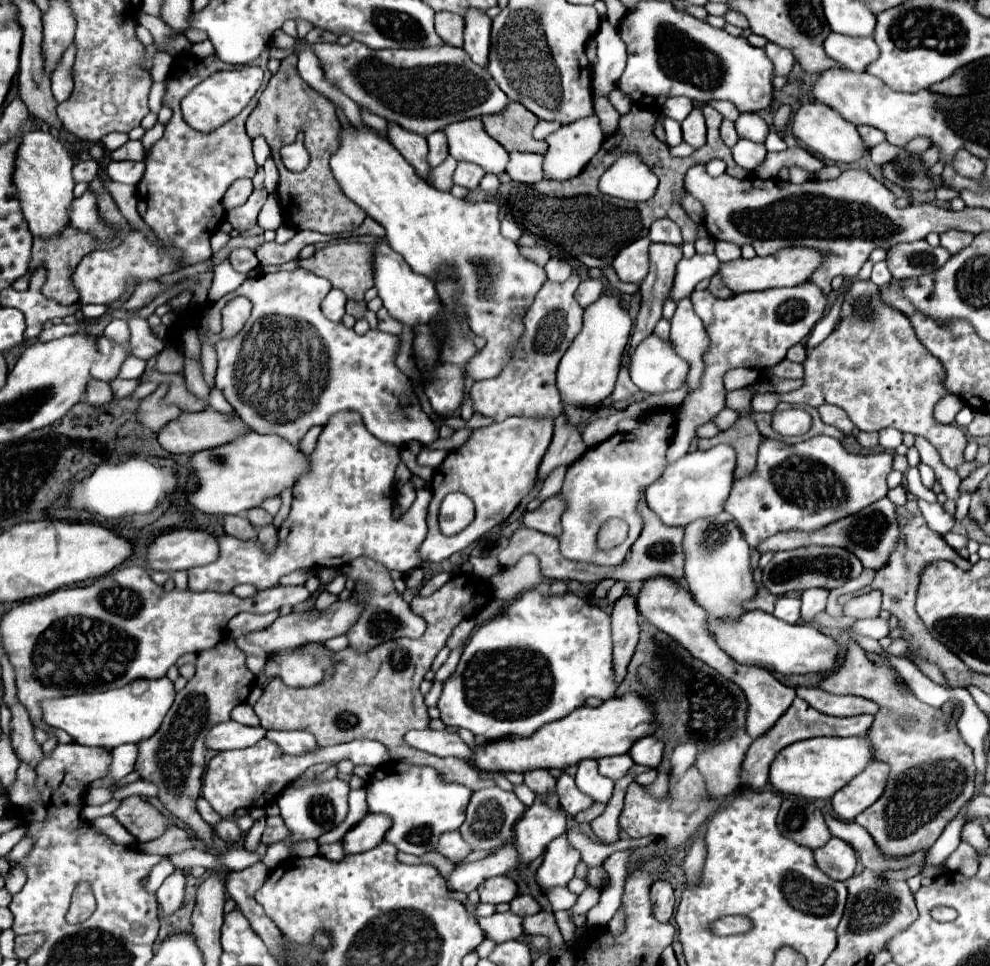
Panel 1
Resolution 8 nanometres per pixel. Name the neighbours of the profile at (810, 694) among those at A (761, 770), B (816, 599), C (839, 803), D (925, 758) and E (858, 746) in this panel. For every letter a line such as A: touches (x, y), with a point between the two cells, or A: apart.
A: touches (830, 714)
B: apart
C: apart
D: touches (851, 694)
E: apart

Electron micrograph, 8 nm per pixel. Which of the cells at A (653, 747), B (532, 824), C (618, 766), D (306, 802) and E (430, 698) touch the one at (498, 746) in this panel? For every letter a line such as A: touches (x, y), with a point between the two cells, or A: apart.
A: touches (635, 740)
B: apart
C: touches (612, 755)
D: apart
E: apart

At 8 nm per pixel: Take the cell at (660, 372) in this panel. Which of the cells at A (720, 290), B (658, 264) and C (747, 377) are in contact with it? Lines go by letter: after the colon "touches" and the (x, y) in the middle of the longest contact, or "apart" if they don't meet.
A: apart
B: touches (638, 344)
C: apart

